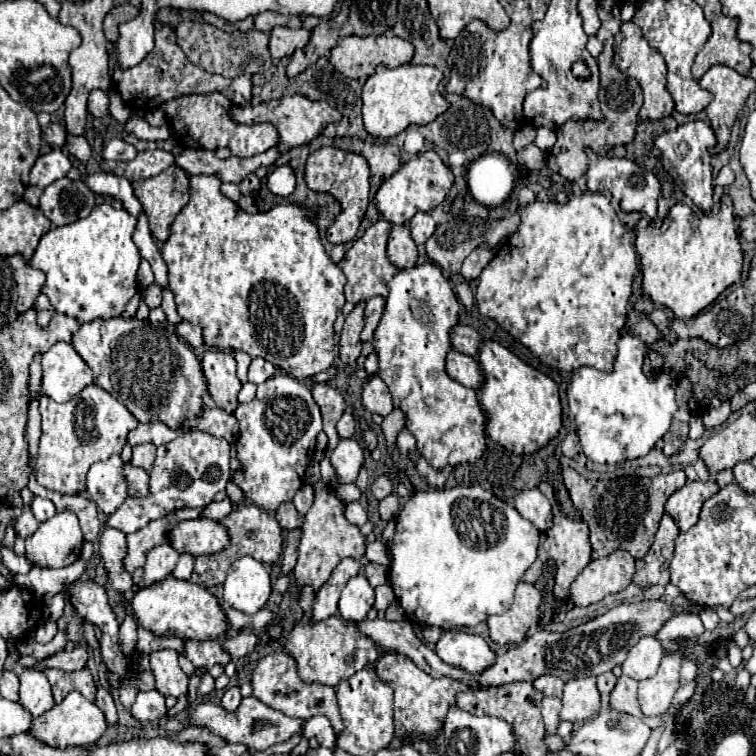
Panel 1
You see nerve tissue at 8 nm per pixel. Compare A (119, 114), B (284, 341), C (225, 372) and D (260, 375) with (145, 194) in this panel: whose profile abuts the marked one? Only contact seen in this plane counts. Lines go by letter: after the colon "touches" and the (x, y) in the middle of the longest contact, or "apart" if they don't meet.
A: apart
B: touches (180, 210)
C: apart
D: apart

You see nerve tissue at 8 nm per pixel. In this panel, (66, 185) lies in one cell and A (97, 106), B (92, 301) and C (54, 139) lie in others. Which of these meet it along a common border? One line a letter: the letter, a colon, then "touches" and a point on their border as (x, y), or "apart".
A: apart
B: touches (76, 220)
C: apart

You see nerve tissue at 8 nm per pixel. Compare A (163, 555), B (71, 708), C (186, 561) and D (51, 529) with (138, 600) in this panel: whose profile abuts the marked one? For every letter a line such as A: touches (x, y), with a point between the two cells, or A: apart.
A: touches (158, 581)
B: apart
C: touches (178, 578)
D: apart

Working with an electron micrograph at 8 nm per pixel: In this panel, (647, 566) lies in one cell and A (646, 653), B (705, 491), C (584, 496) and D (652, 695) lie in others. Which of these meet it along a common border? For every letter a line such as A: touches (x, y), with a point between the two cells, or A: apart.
A: apart
B: touches (674, 520)
C: touches (654, 538)
D: apart

